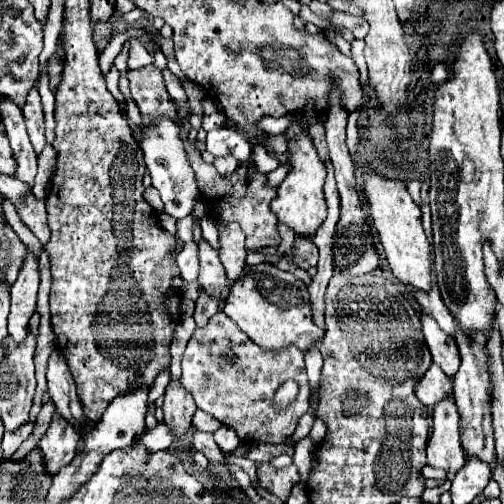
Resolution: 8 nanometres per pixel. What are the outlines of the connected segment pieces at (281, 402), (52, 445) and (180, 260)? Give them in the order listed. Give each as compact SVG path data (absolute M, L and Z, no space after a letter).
M287 380L287 382L277 390L277 394L275 394L275 404L277 404L279 408L285 408L285 406L289 406L289 404L295 400L295 396L297 396L297 384L295 384L293 380Z
M55 414L47 432L39 440L43 462L45 462L45 472L49 476L59 474L63 466L71 464L71 458L75 458L75 448L79 440L81 440L81 434L67 420Z
M185 242L179 252L177 252L177 264L181 270L183 280L197 280L199 272L199 256L197 256L197 244L195 242Z

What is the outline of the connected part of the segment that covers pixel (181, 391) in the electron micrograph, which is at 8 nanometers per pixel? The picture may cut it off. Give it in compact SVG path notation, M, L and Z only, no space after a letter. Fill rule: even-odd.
M171 382L165 392L165 404L163 404L163 422L171 428L175 438L181 438L191 428L191 418L195 414L197 406L191 398L191 394L181 386L181 382Z

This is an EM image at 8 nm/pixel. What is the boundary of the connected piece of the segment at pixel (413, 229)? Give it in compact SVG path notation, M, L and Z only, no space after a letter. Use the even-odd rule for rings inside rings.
M371 168L365 170L365 192L363 196L369 202L369 212L373 218L373 226L379 234L379 240L385 248L385 256L389 262L389 268L393 276L415 290L429 292L433 274L431 274L431 244L425 236L425 230L421 226L421 210L411 200L407 188L403 182L393 182L387 178L381 178Z

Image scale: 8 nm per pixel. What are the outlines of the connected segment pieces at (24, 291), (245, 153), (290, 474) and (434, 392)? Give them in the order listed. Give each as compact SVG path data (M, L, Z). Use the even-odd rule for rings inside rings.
M27 252L19 278L11 286L11 314L9 314L7 328L11 338L17 344L21 344L27 338L27 324L29 324L29 318L35 314L35 306L37 306L35 304L37 288L39 288L37 260Z
M221 126L207 133L206 149L211 150L215 156L235 156L239 162L251 156L251 144L233 128Z
M259 464L257 466L257 478L261 488L269 490L283 502L289 498L289 492L295 484L299 484L299 470L297 466L287 468L275 468L271 464Z
M431 364L423 380L417 384L415 394L427 408L435 408L435 404L443 402L443 398L453 396L453 386L449 376L443 374L441 368L437 364Z

